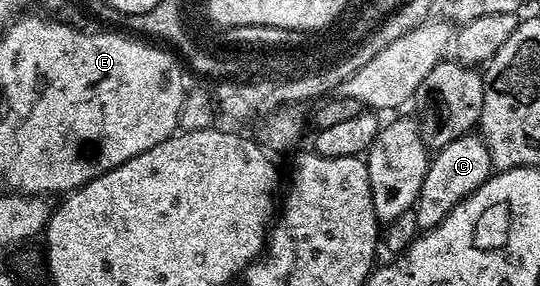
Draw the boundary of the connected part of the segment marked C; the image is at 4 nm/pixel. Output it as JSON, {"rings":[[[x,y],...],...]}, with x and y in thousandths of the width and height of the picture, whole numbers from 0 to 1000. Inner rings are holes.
{"rings":[[[869,469],[833,497],[794,556],[789,622],[767,717],[770,794],[778,804],[806,797],[826,748],[841,734],[878,664],[885,664],[913,612],[911,556],[887,472]]]}

